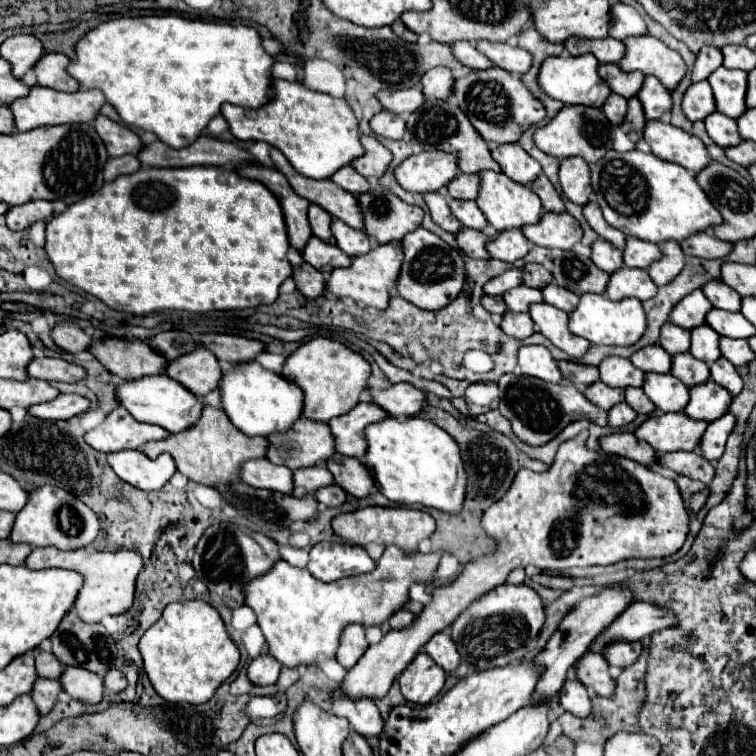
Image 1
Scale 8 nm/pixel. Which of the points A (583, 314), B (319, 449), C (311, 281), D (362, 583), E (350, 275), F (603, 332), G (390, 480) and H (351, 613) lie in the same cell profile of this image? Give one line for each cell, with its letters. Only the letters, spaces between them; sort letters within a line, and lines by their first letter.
A F
B
C
D H
E
G

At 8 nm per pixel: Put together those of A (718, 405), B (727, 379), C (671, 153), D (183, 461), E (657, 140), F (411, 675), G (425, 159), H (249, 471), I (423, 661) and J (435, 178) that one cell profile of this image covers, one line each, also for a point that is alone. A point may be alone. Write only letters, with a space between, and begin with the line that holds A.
A
B
C E
D
F I
G J
H

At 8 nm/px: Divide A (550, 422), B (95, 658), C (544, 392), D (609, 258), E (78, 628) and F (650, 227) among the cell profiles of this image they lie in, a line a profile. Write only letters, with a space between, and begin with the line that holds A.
A C
B E
D
F

